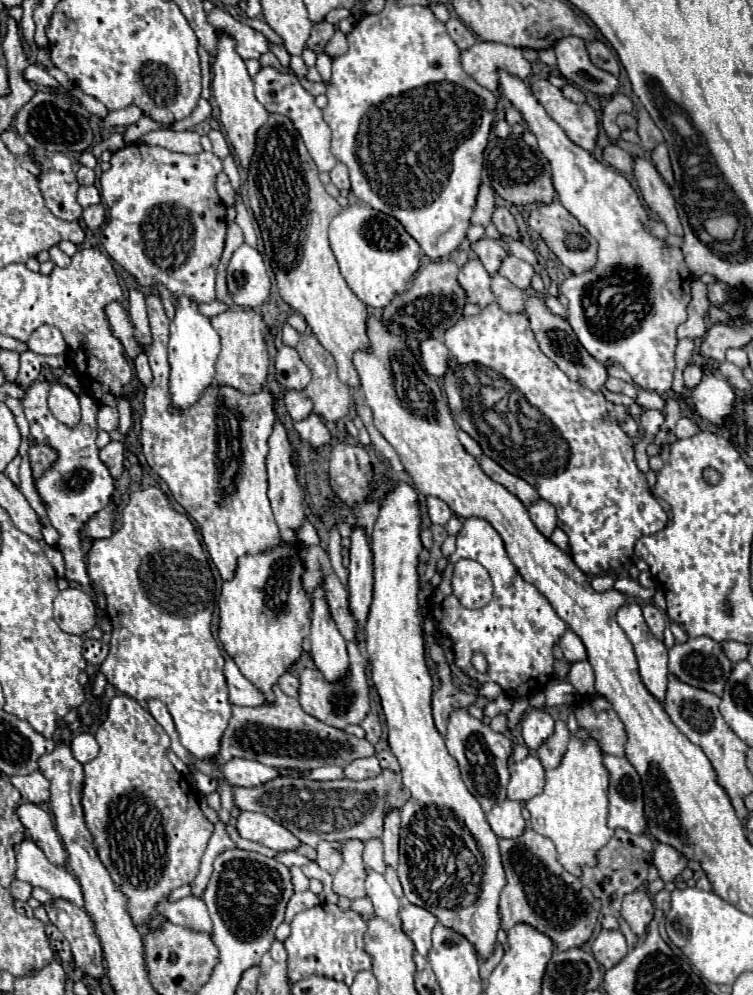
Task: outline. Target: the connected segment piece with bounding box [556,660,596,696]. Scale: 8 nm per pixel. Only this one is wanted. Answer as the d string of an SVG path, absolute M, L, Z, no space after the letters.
M578 660L572 662L568 668L568 674L564 678L556 678L558 682L568 682L572 684L580 694L596 694L594 692L594 674L592 674L592 666L586 660Z

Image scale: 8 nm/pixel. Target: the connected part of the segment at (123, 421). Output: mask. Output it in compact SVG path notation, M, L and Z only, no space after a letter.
M124 400L120 402L120 434L126 438L132 426L132 416L130 416L130 402Z

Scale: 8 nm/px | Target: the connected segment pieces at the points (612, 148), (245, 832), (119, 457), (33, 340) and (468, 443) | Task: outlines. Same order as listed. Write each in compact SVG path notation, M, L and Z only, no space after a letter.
M616 144L604 146L602 158L604 158L610 166L614 166L616 170L620 170L622 174L630 174L630 170L632 170L632 158L630 158L630 154L624 152L624 150L622 150L620 146L616 146Z
M240 810L236 818L236 828L242 838L260 842L274 850L294 850L300 844L300 840L292 832L260 812Z
M110 442L108 446L104 446L100 450L100 460L106 464L112 478L120 478L120 474L124 472L124 448L122 448L122 444Z
M40 326L38 330L34 330L26 344L32 352L42 356L58 356L58 354L66 354L68 350L62 334L52 326Z
M458 430L458 438L460 438L460 442L462 442L462 446L472 454L472 456L476 456L476 458L480 458L480 454L482 454L482 450L480 450L480 446L478 446L478 442L470 436L470 434L466 434L464 430Z

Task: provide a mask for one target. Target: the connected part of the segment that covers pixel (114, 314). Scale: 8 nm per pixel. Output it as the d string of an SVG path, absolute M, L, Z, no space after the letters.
M110 302L110 304L104 308L104 312L106 312L106 320L108 320L108 324L110 324L112 334L122 342L126 354L128 354L130 358L136 358L136 354L140 352L140 346L138 346L136 340L134 340L134 326L132 326L132 322L130 322L128 310L126 310L122 304L118 304L118 302Z

